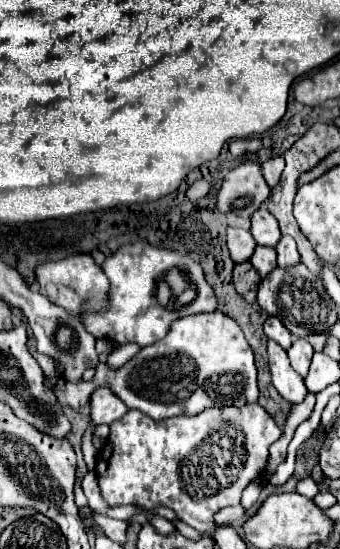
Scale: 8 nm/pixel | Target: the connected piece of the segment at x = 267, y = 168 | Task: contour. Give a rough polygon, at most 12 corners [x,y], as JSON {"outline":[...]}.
{"outline":[[282,156],[262,164],[268,186],[274,188],[280,182],[284,170]]}

